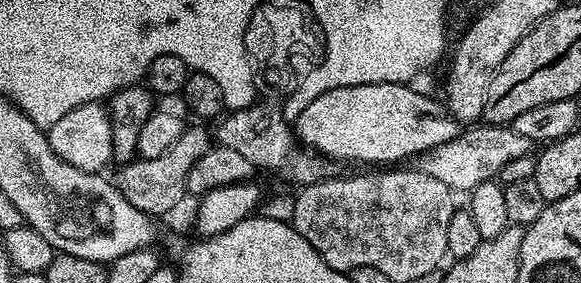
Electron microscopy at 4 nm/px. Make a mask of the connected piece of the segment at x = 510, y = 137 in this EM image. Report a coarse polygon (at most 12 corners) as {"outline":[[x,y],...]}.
{"outline":[[472,125],[414,167],[454,193],[533,147],[510,125]]}

